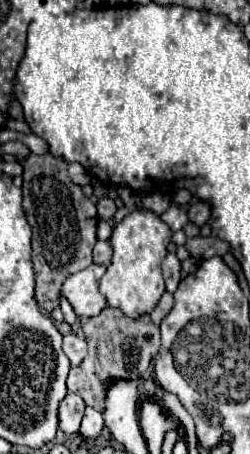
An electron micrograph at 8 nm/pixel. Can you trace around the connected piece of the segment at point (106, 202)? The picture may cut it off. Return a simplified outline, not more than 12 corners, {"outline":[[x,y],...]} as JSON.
{"outline":[[112,199],[98,201],[98,218],[110,221],[116,213]]}

